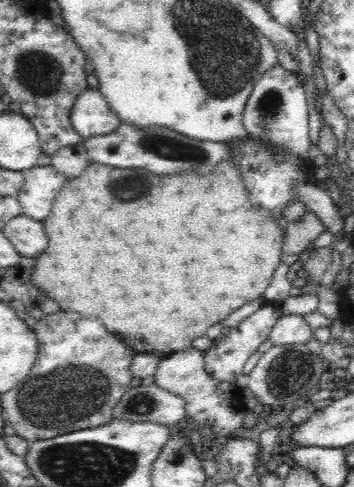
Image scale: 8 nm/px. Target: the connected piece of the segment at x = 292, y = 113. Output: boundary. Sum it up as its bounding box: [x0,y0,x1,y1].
[243,66,311,155]

